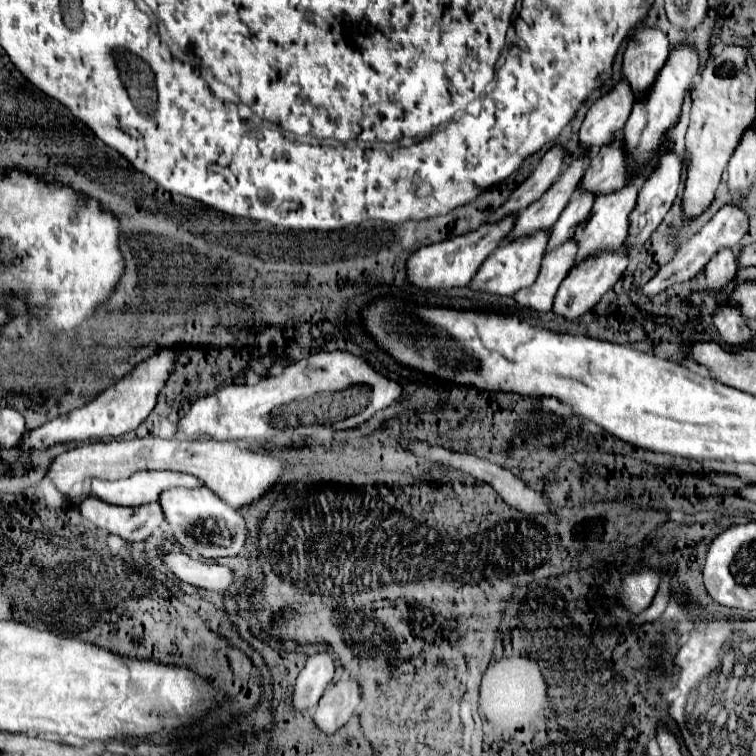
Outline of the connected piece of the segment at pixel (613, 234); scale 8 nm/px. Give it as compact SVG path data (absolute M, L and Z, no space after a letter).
M629 183L617 191L605 193L595 199L595 205L593 205L589 217L585 221L581 221L581 225L577 227L577 233L575 233L577 241L581 241L581 253L577 253L577 261L581 257L585 257L585 253L593 253L593 249L609 249L609 247L623 245L623 241L627 239L627 233L629 233L629 215L637 205L637 195L639 195L639 187L635 183Z

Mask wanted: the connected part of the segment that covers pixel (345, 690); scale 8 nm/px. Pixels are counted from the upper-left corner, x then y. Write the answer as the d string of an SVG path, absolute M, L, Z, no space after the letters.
M339 679L331 689L321 697L313 723L323 735L335 735L351 717L359 705L359 685L353 679Z

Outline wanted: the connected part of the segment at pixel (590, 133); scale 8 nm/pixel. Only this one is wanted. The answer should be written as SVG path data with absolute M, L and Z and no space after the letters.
M621 77L615 87L597 99L579 129L579 141L583 147L601 147L609 141L613 141L615 133L623 129L629 109L633 105L633 91L629 87L629 81Z

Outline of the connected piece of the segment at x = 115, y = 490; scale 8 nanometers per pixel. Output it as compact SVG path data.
M137 471L127 479L103 481L91 479L91 491L105 503L123 505L123 507L139 507L145 503L157 501L161 489L169 487L203 487L193 475L177 473L177 471Z

